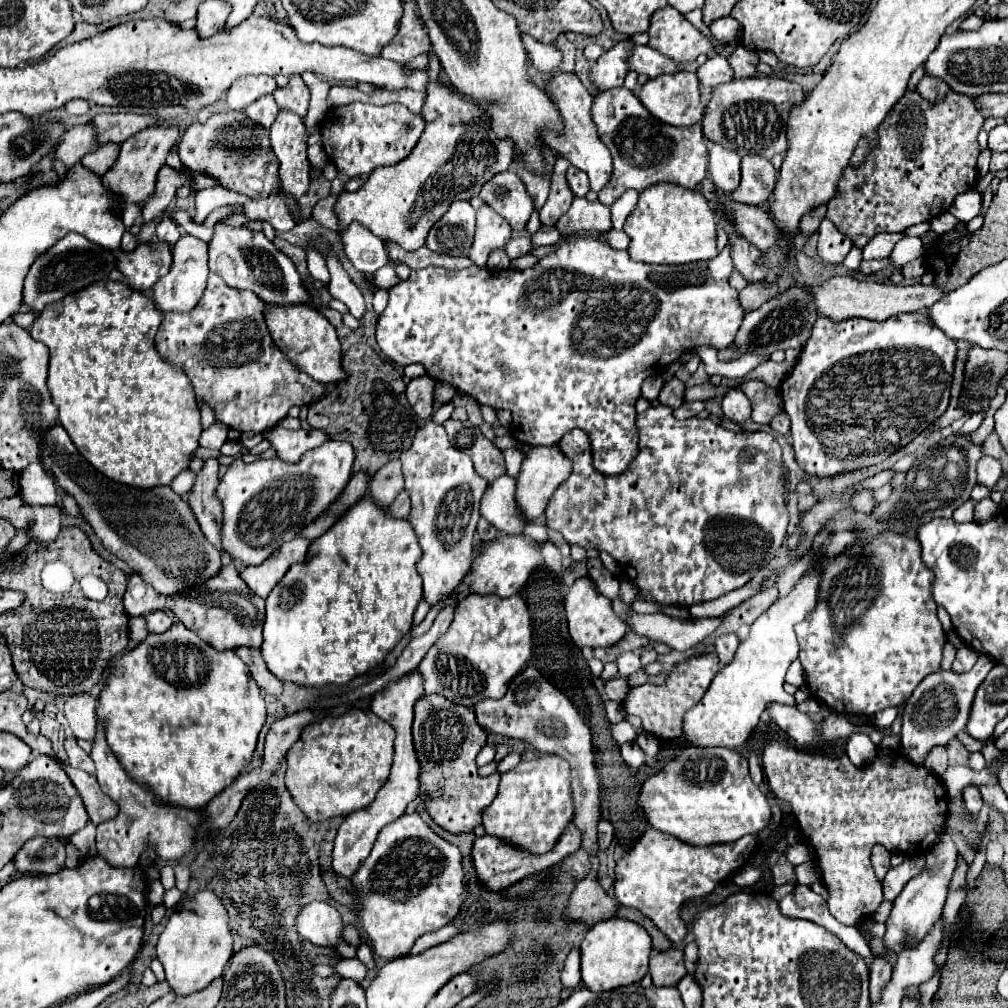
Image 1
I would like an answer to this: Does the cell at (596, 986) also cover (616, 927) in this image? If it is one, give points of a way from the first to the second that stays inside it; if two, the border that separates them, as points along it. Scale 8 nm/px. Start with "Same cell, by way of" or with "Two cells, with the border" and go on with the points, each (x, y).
Same cell, by way of (608, 933)

